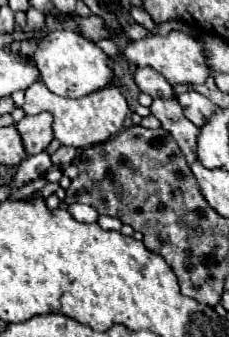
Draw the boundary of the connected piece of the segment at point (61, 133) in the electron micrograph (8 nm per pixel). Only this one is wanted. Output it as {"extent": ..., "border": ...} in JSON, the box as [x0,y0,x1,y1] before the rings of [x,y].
{"extent":[24,82,128,148],"border":[[[34,82],[28,90],[26,90],[26,102],[24,102],[24,112],[26,114],[40,114],[40,112],[50,112],[54,116],[54,136],[60,140],[60,144],[64,146],[74,146],[74,148],[88,148],[100,142],[106,142],[108,138],[116,136],[122,128],[124,128],[124,120],[128,116],[128,104],[126,98],[122,96],[122,92],[114,86],[108,84],[102,90],[96,90],[88,96],[82,98],[60,98],[56,94],[52,94],[44,82]]]}

